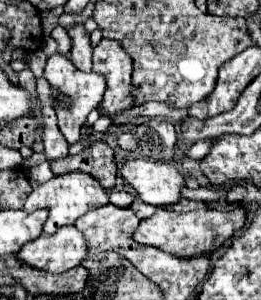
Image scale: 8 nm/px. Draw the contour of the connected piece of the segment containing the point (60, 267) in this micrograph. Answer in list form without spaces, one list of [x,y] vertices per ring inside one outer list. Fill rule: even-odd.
[[[62,227],[54,235],[40,235],[38,239],[26,243],[16,257],[28,267],[58,275],[78,267],[86,253],[84,235],[80,235],[76,227]]]

